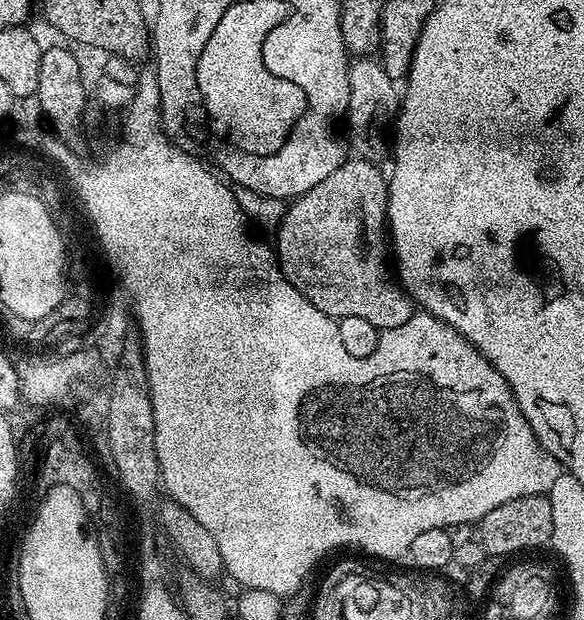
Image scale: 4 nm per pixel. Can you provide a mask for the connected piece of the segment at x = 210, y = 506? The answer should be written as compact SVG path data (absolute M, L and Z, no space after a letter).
M141 73L134 91L135 105L132 106L131 118L128 121L128 134L132 139L129 141L126 152L119 154L119 156L114 156L110 162L104 163L104 165L83 167L82 164L78 164L66 152L66 145L59 137L51 136L52 138L48 138L44 142L45 152L43 153L49 159L63 163L64 166L72 166L72 174L76 174L76 182L80 182L80 190L84 190L84 198L88 198L88 210L92 210L92 218L95 218L96 226L100 227L100 234L104 234L104 246L112 246L112 254L116 254L116 262L120 262L120 271L126 276L128 287L131 287L132 294L135 294L136 301L139 303L144 331L149 338L148 358L152 361L149 365L149 370L152 372L153 384L150 400L152 401L152 411L154 412L154 448L158 452L160 480L163 489L168 489L168 492L166 492L167 497L180 504L182 508L188 509L193 514L194 519L198 520L198 523L207 528L210 534L214 536L224 561L223 569L228 574L229 572L232 573L241 582L241 587L249 590L265 590L271 594L281 596L291 596L305 585L304 577L331 550L340 550L343 546L353 546L354 549L365 550L366 553L373 554L376 558L403 559L408 553L410 543L417 538L418 532L427 532L429 528L448 530L453 528L452 526L464 526L467 522L476 524L486 516L486 512L494 512L494 508L498 508L498 504L506 504L506 500L518 500L522 496L538 496L539 494L546 496L549 494L554 488L554 480L558 480L558 476L562 472L560 462L554 456L550 456L550 452L546 452L542 448L542 444L534 436L530 424L522 416L522 412L512 395L512 390L506 384L503 376L457 330L450 328L442 320L433 317L432 314L416 312L413 313L412 318L406 324L400 324L398 328L381 330L378 348L374 348L374 352L370 356L365 358L350 356L350 352L346 352L346 348L342 348L342 336L338 336L337 319L328 318L326 312L318 312L318 308L314 308L314 304L310 304L310 300L306 300L306 296L302 292L298 292L298 288L294 288L294 284L288 282L287 278L284 277L284 271L280 269L279 265L274 264L273 251L269 247L267 250L266 247L259 246L256 243L255 236L248 231L250 222L249 219L244 217L242 208L238 204L236 190L232 186L224 190L223 186L217 185L215 178L204 173L204 170L201 170L200 166L192 162L192 159L186 158L183 154L177 154L176 150L172 150L172 147L168 146L164 138L160 136L160 133L157 133L157 125L154 124L154 120L160 115L160 93L158 92L155 73Z

